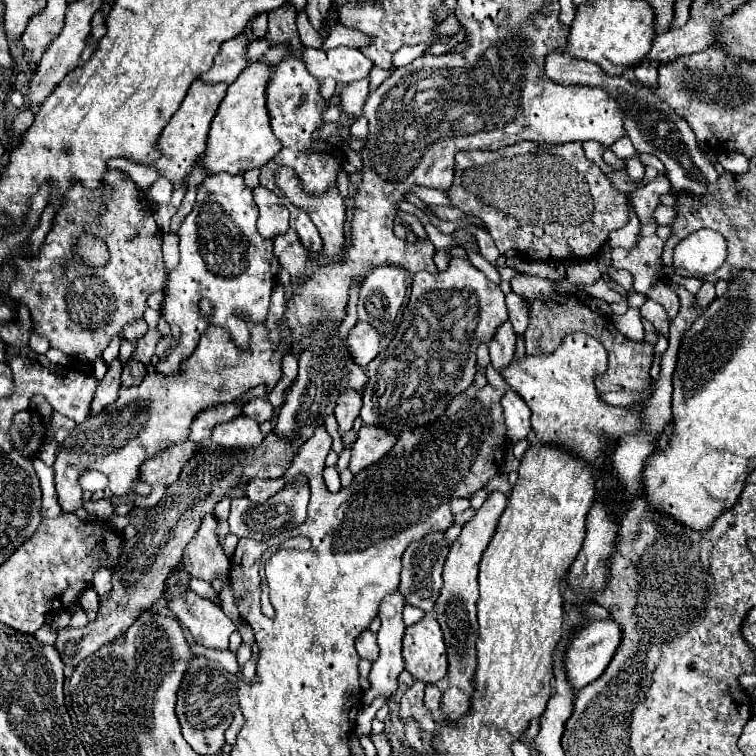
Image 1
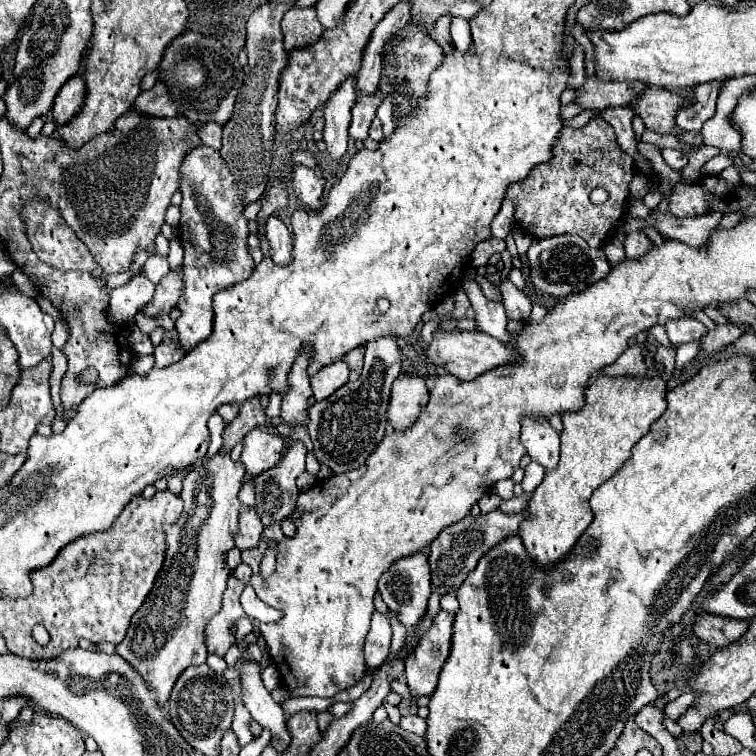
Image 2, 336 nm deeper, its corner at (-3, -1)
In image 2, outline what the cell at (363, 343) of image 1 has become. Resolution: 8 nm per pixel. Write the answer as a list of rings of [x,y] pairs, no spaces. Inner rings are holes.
[[[344,360],[332,362],[332,364],[320,368],[310,378],[310,386],[312,386],[312,392],[314,392],[316,402],[328,398],[330,394],[334,394],[346,382],[348,382],[348,364]]]

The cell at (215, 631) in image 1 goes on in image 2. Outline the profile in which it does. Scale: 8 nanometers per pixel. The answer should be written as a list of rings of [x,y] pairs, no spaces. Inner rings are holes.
[[[242,660],[238,664],[240,664],[240,670],[242,670],[242,700],[244,700],[244,706],[248,708],[248,712],[252,714],[252,718],[260,726],[270,730],[270,734],[272,734],[270,744],[274,746],[274,750],[284,752],[290,744],[290,734],[288,734],[286,716],[284,716],[282,706],[276,704],[272,700],[272,696],[266,692],[262,678],[260,678],[260,666],[256,662]]]

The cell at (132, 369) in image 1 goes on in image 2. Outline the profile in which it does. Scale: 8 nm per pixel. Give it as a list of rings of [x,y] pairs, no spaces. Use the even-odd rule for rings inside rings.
[[[176,330],[166,332],[162,344],[156,346],[156,350],[154,350],[154,358],[156,358],[156,364],[154,364],[154,366],[156,366],[156,368],[166,368],[166,366],[170,366],[180,354],[186,354],[186,352],[184,352],[184,348],[180,346],[180,342],[178,342],[178,338],[176,338]]]

